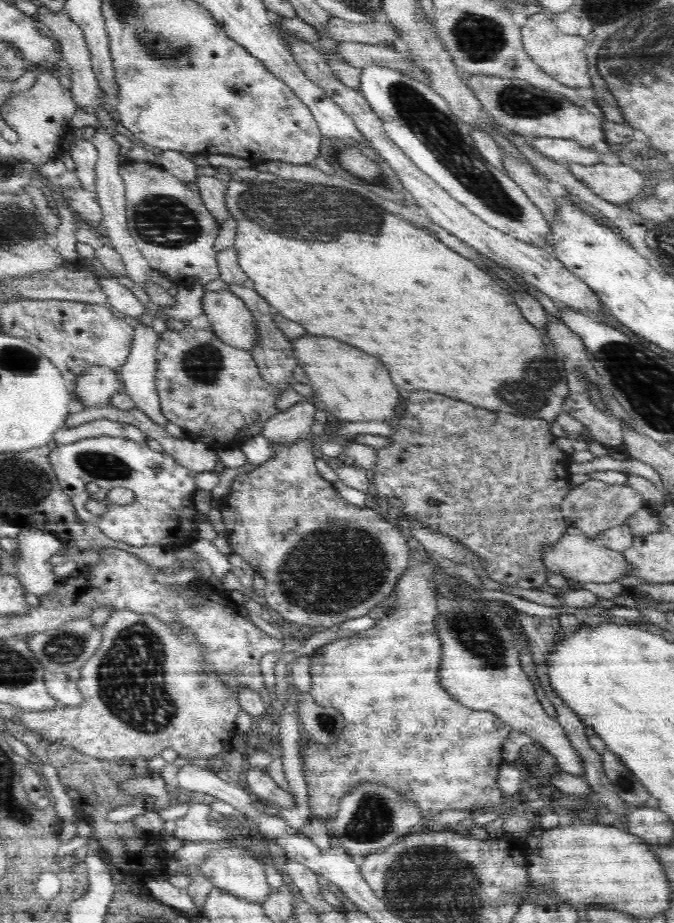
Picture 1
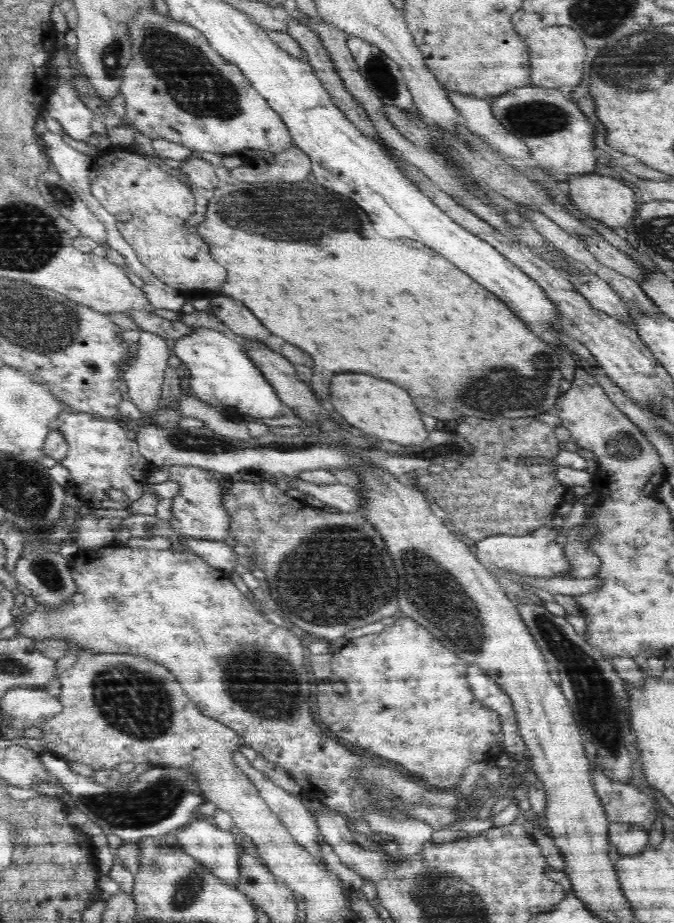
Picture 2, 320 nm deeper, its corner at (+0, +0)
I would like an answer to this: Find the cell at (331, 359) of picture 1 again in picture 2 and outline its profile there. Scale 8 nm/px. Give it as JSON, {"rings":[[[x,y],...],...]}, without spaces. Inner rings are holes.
{"rings":[[[338,374],[330,380],[330,384],[329,401],[346,422],[360,428],[365,434],[397,442],[402,446],[418,446],[428,440],[428,430],[420,419],[421,413],[412,404],[406,390],[398,388],[396,384],[368,374]]]}

